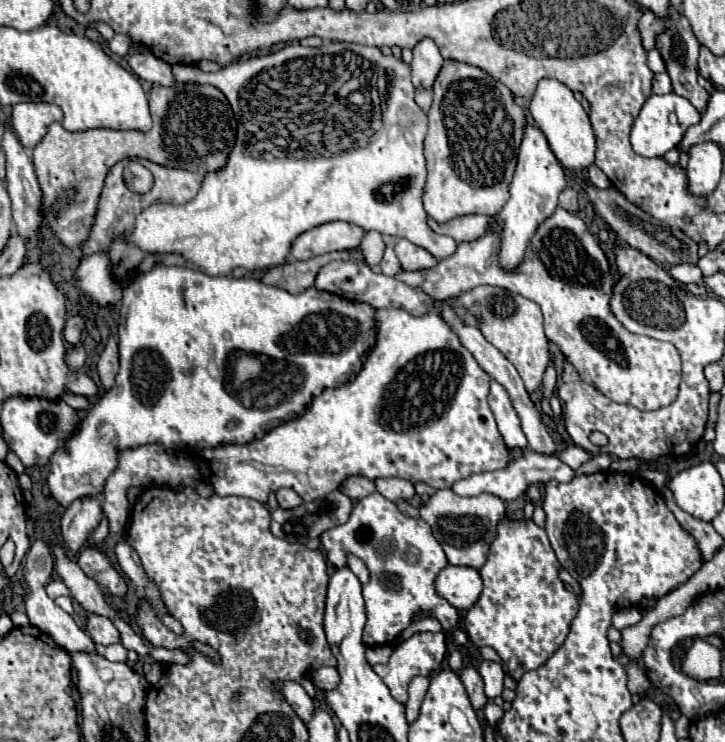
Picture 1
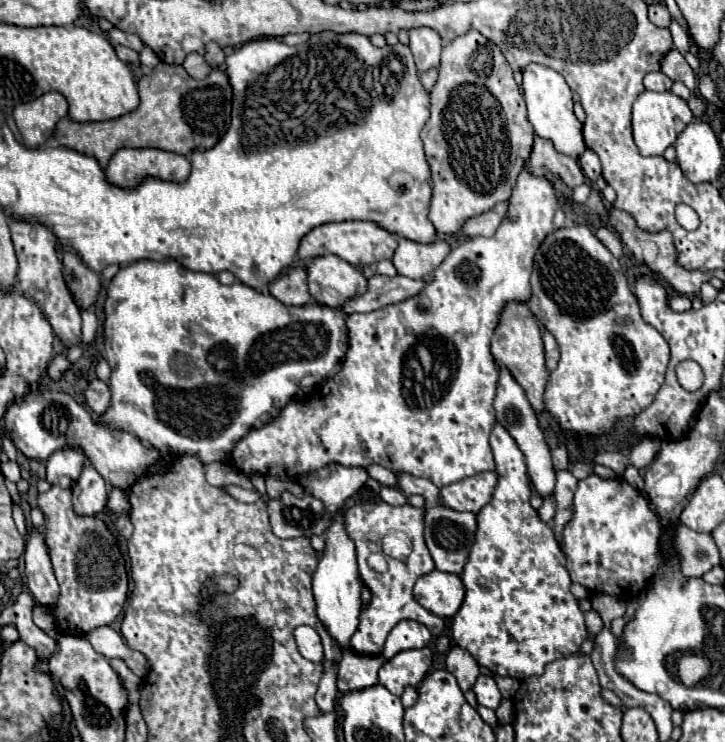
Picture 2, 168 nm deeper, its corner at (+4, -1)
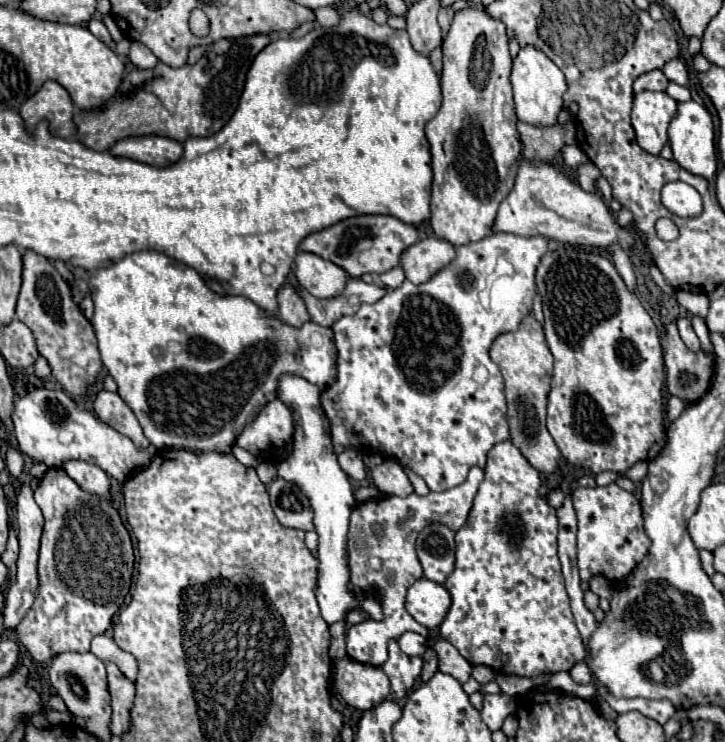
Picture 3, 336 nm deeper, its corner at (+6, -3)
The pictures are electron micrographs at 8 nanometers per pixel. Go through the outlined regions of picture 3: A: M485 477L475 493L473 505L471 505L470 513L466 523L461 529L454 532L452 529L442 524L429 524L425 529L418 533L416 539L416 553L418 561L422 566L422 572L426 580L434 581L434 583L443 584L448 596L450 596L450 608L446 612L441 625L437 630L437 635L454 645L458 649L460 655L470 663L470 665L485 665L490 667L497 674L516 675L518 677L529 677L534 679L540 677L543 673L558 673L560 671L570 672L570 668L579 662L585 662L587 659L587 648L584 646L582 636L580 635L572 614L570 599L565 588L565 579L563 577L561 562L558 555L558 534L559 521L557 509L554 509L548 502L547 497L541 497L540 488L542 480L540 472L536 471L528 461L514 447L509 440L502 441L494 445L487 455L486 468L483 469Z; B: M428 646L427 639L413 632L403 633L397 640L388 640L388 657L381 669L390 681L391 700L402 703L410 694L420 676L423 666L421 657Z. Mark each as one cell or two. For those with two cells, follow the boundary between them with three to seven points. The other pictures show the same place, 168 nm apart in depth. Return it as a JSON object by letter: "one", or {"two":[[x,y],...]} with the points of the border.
{"A":{"two":[[455,532],[453,536],[453,568],[445,576],[443,583]]},"B":{"two":[[397,640],[399,648],[405,654],[416,655],[420,658]]}}

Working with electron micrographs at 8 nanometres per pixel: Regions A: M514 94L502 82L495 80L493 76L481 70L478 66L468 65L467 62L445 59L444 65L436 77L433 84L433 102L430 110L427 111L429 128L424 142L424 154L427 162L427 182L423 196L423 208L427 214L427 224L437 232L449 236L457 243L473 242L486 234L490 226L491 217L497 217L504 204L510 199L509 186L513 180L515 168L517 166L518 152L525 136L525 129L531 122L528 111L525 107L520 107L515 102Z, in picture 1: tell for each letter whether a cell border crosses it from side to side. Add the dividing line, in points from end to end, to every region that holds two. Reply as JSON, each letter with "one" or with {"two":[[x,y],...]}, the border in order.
{"A":{"two":[[427,217],[431,217],[439,223],[467,214],[485,214],[490,217]]}}

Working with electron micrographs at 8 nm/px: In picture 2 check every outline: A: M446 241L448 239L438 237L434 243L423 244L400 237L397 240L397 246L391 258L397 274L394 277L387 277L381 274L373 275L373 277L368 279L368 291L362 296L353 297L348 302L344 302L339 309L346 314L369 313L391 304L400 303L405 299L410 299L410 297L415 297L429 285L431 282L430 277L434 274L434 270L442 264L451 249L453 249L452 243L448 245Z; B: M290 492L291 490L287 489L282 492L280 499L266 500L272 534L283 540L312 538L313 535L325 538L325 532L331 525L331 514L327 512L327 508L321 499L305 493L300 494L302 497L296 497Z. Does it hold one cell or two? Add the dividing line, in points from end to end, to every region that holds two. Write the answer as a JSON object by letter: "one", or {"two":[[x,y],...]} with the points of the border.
{"A":{"two":[[397,274],[403,274],[411,278],[429,277]]},"B":"one"}

